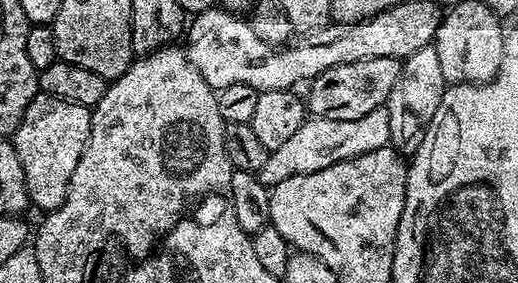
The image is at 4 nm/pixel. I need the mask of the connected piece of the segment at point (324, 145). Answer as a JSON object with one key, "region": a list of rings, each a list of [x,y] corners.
{"region":[[[385,106],[372,108],[360,120],[324,120],[323,118],[307,117],[295,134],[280,148],[270,151],[264,168],[257,172],[258,179],[267,188],[280,184],[280,180],[288,180],[288,176],[300,176],[320,172],[320,168],[328,168],[332,164],[340,164],[349,158],[364,156],[368,152],[376,152],[376,148],[390,145],[388,132],[388,112]]]}

